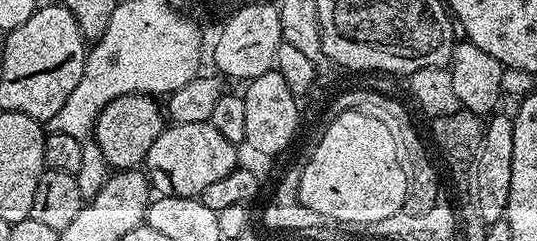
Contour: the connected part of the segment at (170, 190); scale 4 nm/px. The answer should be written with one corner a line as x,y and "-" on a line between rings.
185,122
164,127
162,134
149,146
145,161
147,183
160,196
199,197
205,189
225,178
240,163
240,149
231,144
209,122

